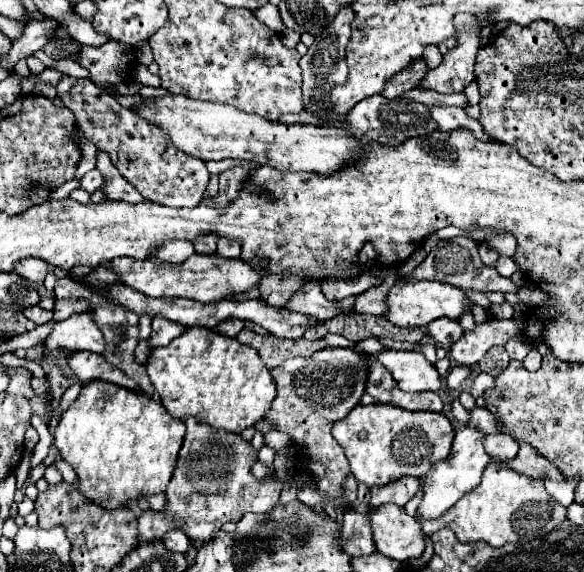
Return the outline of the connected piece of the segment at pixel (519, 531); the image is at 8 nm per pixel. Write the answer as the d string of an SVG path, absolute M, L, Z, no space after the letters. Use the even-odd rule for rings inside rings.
M489 463L481 483L463 495L451 509L445 511L443 517L433 521L423 521L421 527L427 535L435 533L441 527L451 527L461 543L485 541L493 547L501 547L505 543L527 543L535 537L543 537L567 519L567 507L557 503L545 489L541 479L531 479L513 471L505 463Z

